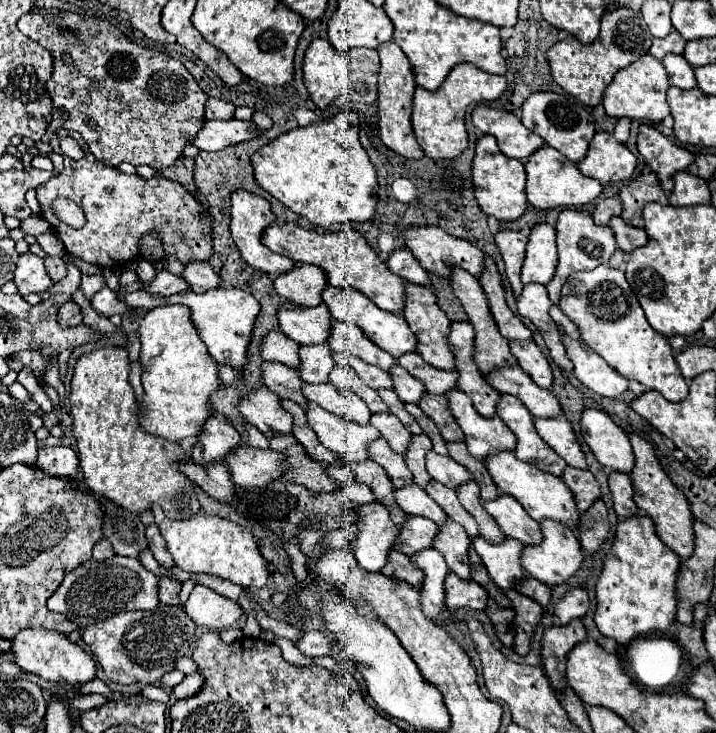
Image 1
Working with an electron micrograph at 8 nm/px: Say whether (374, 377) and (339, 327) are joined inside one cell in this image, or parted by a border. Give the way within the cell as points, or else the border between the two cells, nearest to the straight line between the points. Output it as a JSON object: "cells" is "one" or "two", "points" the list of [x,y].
{"cells":"two","points":[[333,353],[353,354],[372,366],[389,371]]}

